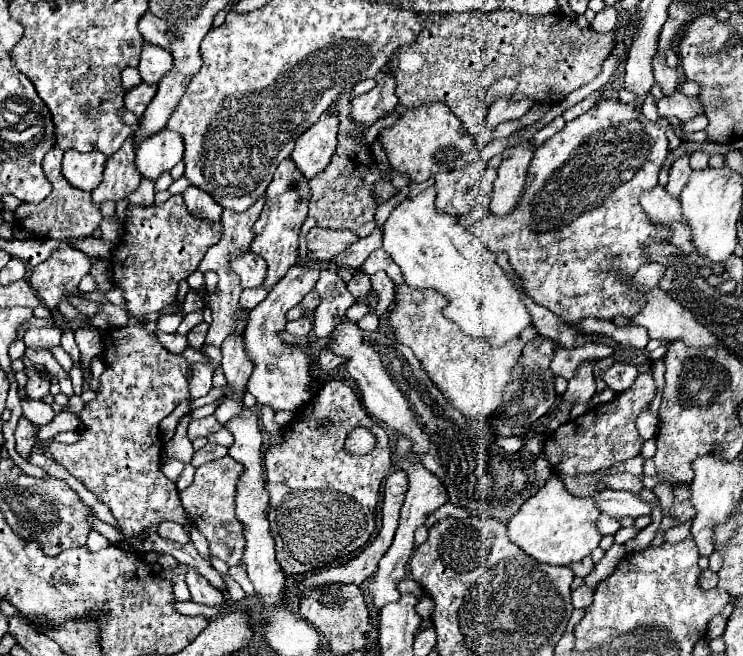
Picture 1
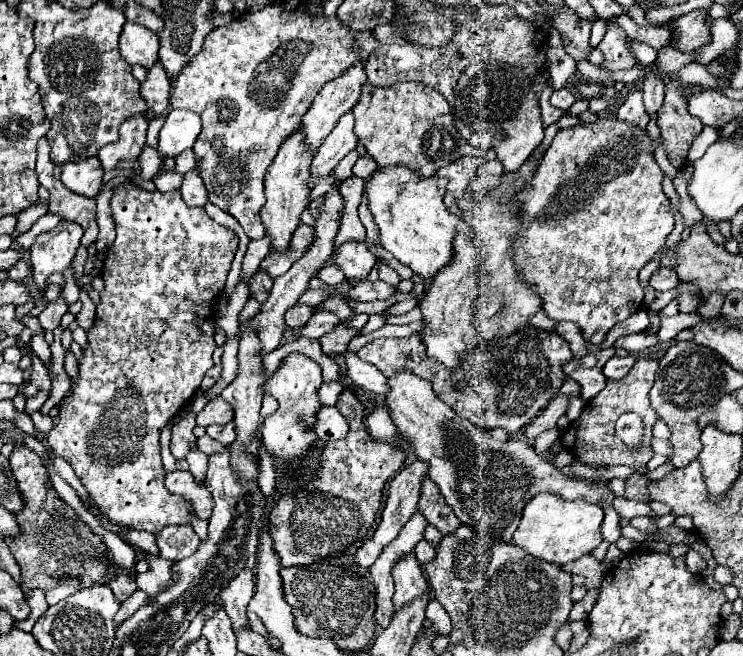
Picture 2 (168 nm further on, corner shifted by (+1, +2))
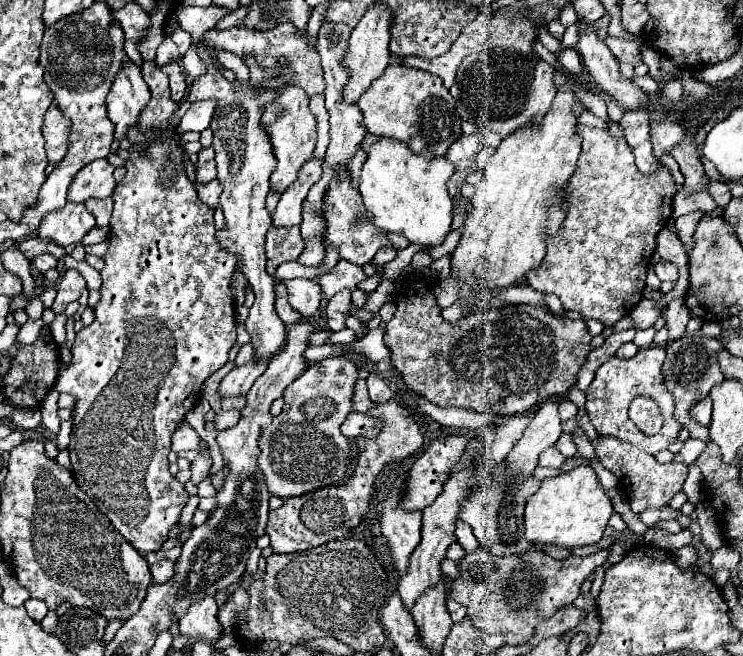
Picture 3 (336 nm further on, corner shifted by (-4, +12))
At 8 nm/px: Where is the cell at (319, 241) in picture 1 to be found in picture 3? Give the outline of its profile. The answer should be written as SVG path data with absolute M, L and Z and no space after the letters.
M300 226L292 228L270 228L265 243L267 258L266 270L270 276L274 276L276 268L282 262L296 261L302 252L302 236Z

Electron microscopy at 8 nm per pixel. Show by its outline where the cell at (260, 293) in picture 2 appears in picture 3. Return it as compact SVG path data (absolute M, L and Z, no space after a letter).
M276 282L276 312L278 316L282 318L282 322L286 326L292 326L296 322L302 320L300 312L296 312L290 304L288 304L288 294L286 294L286 288L282 282Z

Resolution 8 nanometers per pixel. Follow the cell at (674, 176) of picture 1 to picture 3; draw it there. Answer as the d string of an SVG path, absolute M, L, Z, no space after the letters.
M692 212L692 214L686 214L686 216L676 218L676 222L674 222L676 234L682 240L686 252L690 252L690 248L692 248L692 234L694 234L696 224L700 222L700 218L702 218L702 212Z

